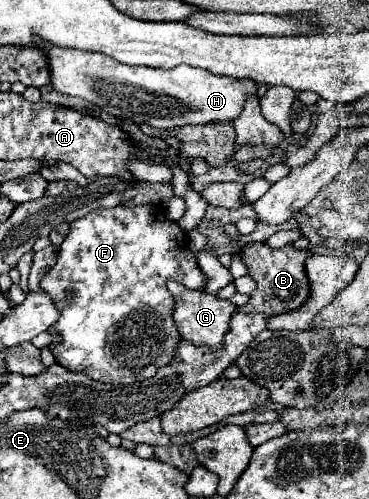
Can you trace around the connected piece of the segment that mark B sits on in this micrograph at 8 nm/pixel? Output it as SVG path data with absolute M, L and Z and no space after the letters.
M252 242L246 244L240 252L242 260L248 266L248 274L256 280L258 288L256 292L250 296L248 304L242 306L240 310L244 312L262 312L266 316L274 316L280 312L290 312L300 308L308 294L310 294L310 284L306 278L306 268L304 268L304 260L310 256L308 250L298 250L294 246L284 246L284 248L270 248L264 242Z

